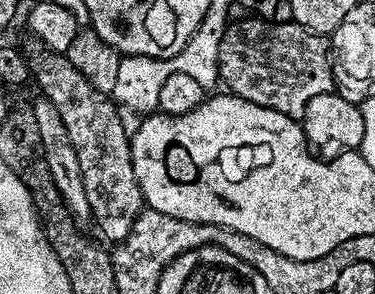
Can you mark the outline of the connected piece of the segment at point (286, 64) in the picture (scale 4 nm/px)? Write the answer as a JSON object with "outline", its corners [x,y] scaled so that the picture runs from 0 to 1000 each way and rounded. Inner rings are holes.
{"outline":[[[653,61],[603,82],[600,112],[584,143],[584,211],[579,252],[587,282],[603,286],[608,310],[659,347],[680,347],[680,361],[701,361],[712,374],[733,374],[744,388],[765,388],[781,408],[811,412],[819,347],[829,333],[851,333],[851,320],[891,310],[888,207],[883,163],[867,150],[853,119],[819,102],[789,75],[747,82],[693,61]]]}

